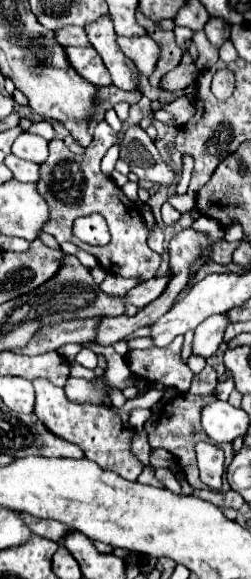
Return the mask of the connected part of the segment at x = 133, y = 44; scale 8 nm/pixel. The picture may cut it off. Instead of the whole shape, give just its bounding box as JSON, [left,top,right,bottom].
[118,35,160,77]

